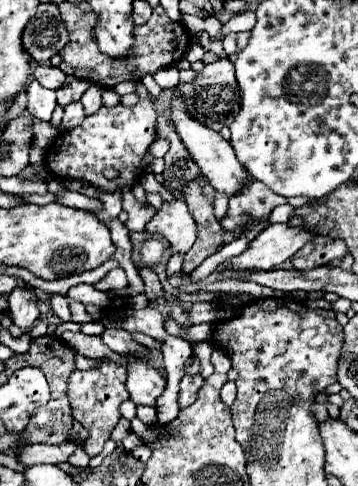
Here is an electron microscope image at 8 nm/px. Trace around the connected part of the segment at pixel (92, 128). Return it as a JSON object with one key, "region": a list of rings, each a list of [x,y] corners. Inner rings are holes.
{"region":[[[142,83],[138,87],[138,93],[140,93],[140,103],[138,105],[134,105],[134,107],[124,107],[124,105],[102,107],[98,113],[86,117],[82,125],[60,133],[60,137],[48,149],[48,155],[46,155],[46,165],[58,177],[84,179],[90,185],[94,185],[96,189],[100,189],[102,193],[124,189],[124,195],[126,195],[124,211],[128,213],[126,227],[130,231],[144,231],[146,223],[156,213],[156,209],[152,205],[144,205],[132,195],[132,185],[142,175],[142,165],[140,163],[142,163],[148,147],[152,145],[154,137],[156,137],[156,131],[154,131],[156,111],[152,107],[150,93],[146,91],[146,87]],[[106,167],[116,167],[120,171],[120,179],[116,179],[116,181],[106,179],[102,175],[102,171]]]}

